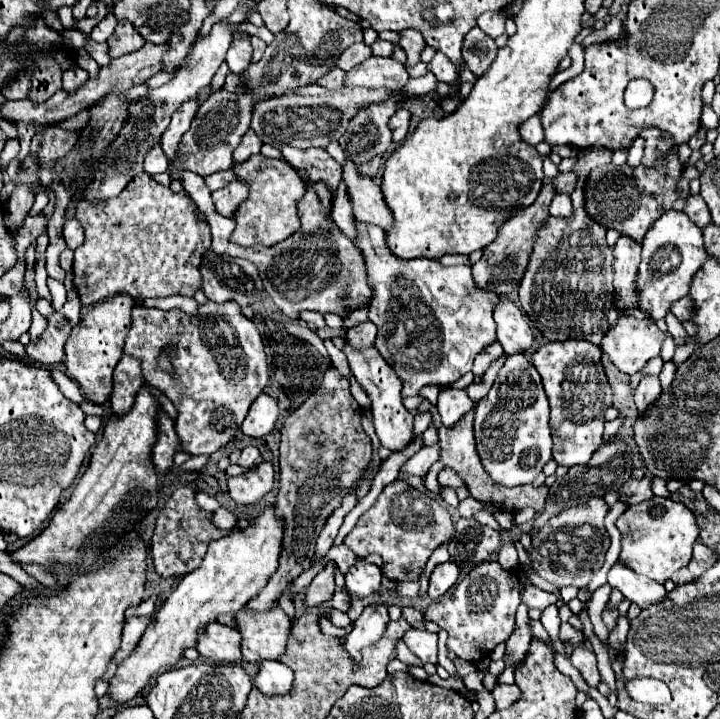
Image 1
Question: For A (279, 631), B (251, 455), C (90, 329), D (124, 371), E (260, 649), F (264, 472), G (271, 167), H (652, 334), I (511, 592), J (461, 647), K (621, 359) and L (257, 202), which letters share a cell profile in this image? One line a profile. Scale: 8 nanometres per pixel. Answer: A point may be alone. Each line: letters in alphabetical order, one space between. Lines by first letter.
A E
B
C
D
F
G L
H K
I J

